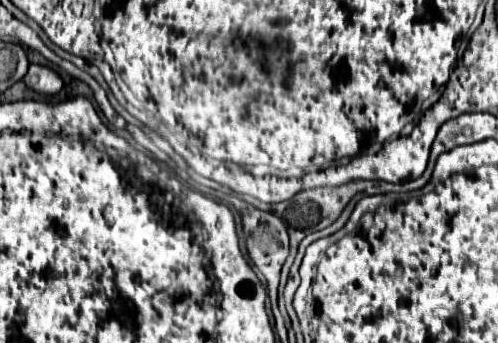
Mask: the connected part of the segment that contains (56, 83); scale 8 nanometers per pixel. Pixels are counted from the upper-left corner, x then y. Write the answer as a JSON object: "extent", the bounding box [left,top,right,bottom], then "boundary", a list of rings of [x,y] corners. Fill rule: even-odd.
{"extent":[24,65,62,95],"boundary":[[[30,65],[26,77],[24,77],[26,87],[40,95],[56,95],[62,89],[62,79],[56,71],[42,67],[42,65]]]}

